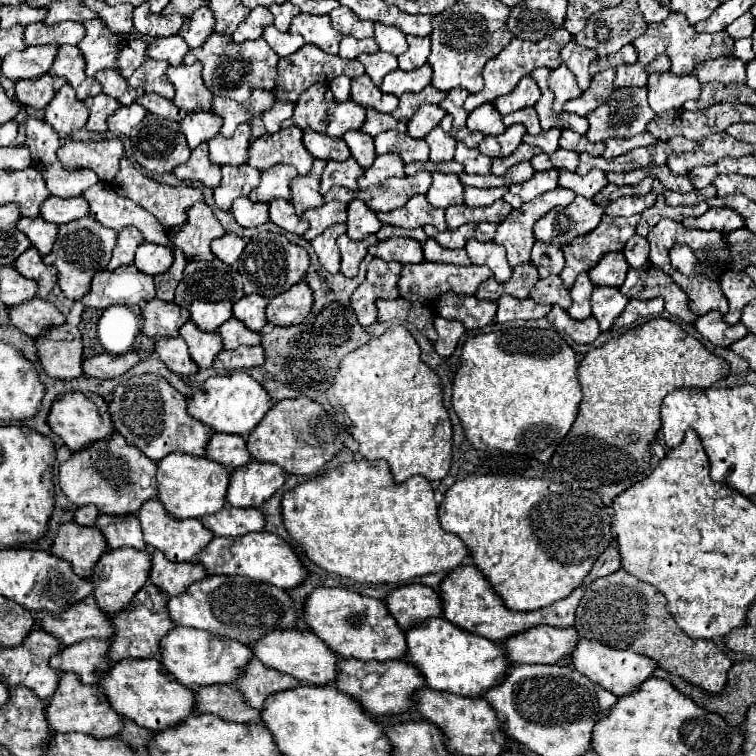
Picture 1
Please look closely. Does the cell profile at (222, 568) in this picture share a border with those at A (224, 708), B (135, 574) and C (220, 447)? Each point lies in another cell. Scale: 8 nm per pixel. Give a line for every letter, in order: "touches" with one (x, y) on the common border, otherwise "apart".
A: apart
B: apart
C: apart

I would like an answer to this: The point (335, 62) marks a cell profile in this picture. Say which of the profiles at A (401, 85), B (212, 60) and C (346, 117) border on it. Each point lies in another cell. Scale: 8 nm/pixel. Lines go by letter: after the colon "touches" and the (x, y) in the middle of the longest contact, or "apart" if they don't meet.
A: apart
B: touches (276, 73)
C: apart

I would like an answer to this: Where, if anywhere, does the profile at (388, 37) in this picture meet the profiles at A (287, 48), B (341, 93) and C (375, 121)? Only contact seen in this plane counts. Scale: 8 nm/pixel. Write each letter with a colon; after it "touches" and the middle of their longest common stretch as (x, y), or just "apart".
A: apart
B: apart
C: apart

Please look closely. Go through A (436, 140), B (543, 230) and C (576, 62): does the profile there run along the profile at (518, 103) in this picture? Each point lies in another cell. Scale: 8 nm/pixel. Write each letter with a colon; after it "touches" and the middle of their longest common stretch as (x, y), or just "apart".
A: apart
B: apart
C: apart

